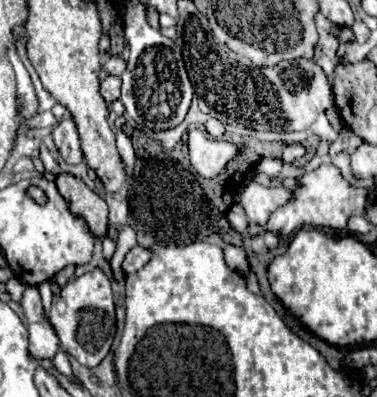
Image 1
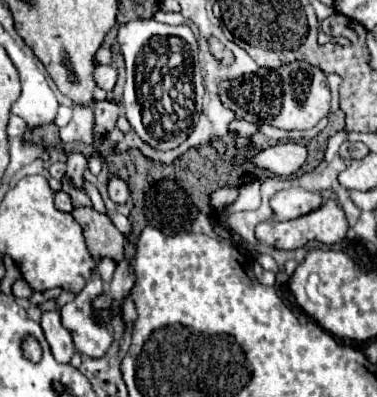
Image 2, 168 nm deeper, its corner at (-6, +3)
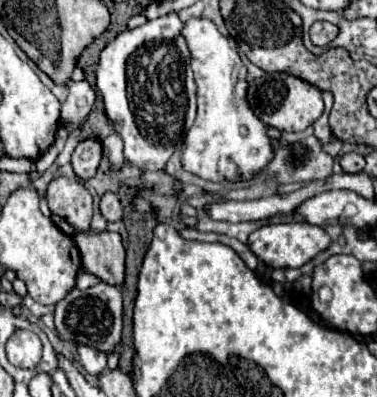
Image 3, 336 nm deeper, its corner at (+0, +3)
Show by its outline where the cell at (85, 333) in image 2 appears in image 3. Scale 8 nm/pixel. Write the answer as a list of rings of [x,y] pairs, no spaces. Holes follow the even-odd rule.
[[[77,345],[79,353],[79,363],[87,369],[89,375],[99,375],[107,367],[107,355],[101,353],[99,349],[93,349],[89,345]]]

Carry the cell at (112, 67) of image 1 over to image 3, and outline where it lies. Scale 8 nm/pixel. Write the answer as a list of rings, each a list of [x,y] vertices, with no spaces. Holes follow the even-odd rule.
[[[77,81],[69,85],[69,97],[61,107],[61,121],[63,125],[71,123],[71,129],[75,129],[91,111],[95,103],[95,89],[89,85],[89,81]]]

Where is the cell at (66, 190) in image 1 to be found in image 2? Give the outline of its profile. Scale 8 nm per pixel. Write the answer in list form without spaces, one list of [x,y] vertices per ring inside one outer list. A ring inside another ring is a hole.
[[[79,207],[73,209],[73,217],[83,227],[87,247],[97,261],[109,257],[115,263],[119,263],[123,259],[125,235],[119,233],[119,229],[111,223],[107,215],[97,213],[95,209],[89,207]]]

